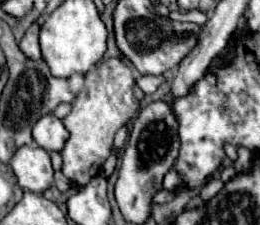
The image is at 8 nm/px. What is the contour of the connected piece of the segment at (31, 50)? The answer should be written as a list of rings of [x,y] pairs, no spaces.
[[[31,25],[31,27],[27,29],[27,33],[25,33],[25,37],[21,39],[19,47],[21,47],[21,51],[23,51],[29,59],[33,59],[33,61],[41,59],[41,49],[39,49],[39,27],[37,27],[37,25]]]

